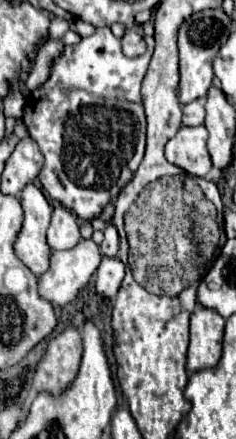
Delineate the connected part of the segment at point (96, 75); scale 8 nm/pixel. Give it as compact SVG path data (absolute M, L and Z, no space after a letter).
M110 27L96 29L94 35L84 37L78 45L66 45L64 53L54 61L48 81L40 89L32 91L26 101L22 121L28 135L38 143L44 155L44 167L38 179L54 201L76 213L82 221L92 221L102 213L112 197L118 195L132 179L144 157L146 117L140 99L140 85L154 51L154 39L144 39L148 45L146 53L140 57L126 57L122 53L120 39L110 31Z

